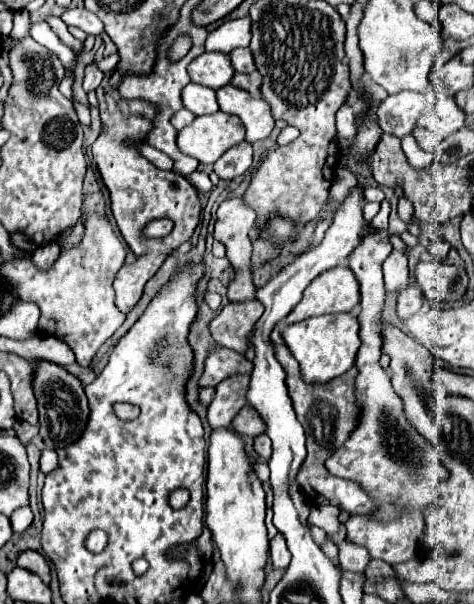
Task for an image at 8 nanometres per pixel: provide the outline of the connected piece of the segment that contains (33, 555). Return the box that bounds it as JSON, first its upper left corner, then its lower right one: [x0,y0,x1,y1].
[17,550,51,584]

